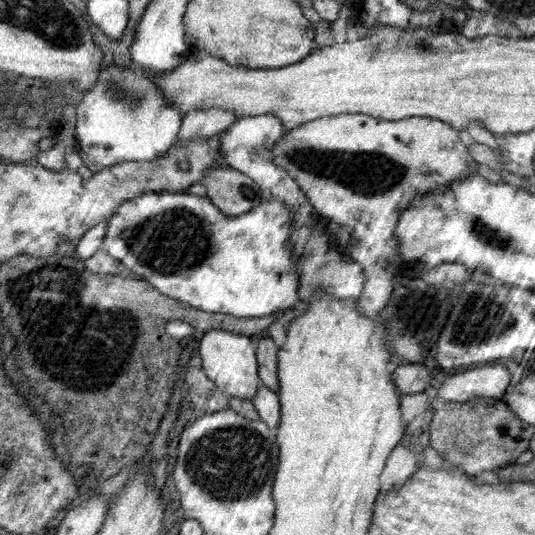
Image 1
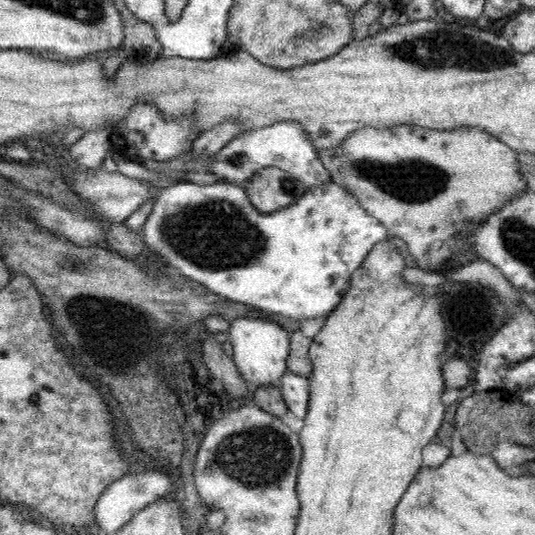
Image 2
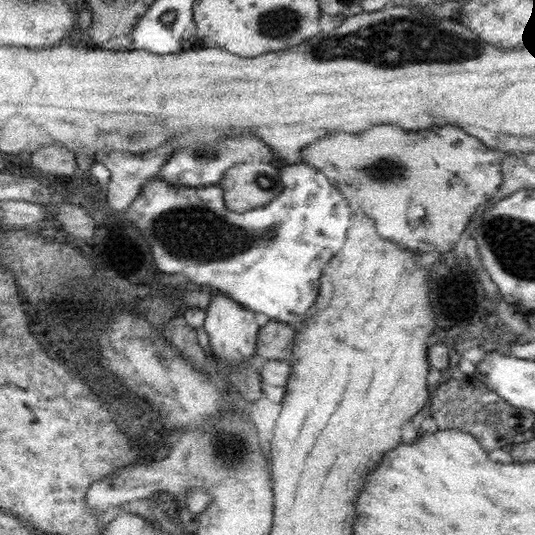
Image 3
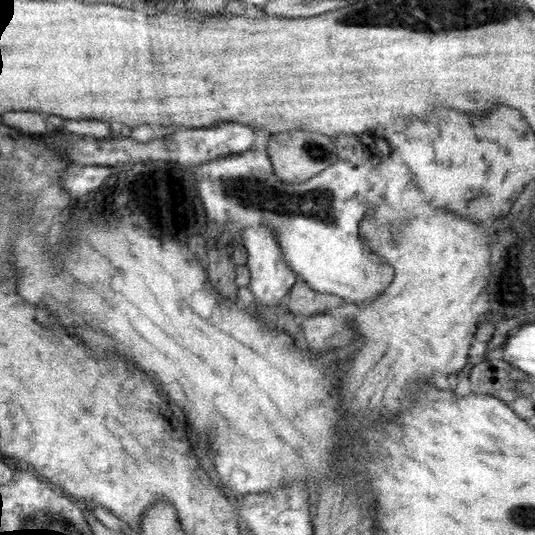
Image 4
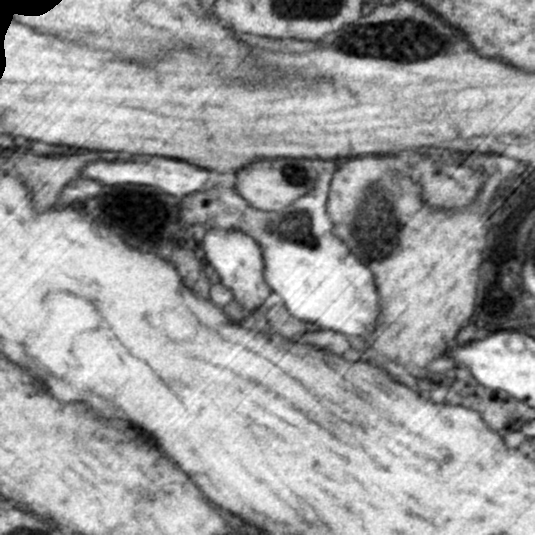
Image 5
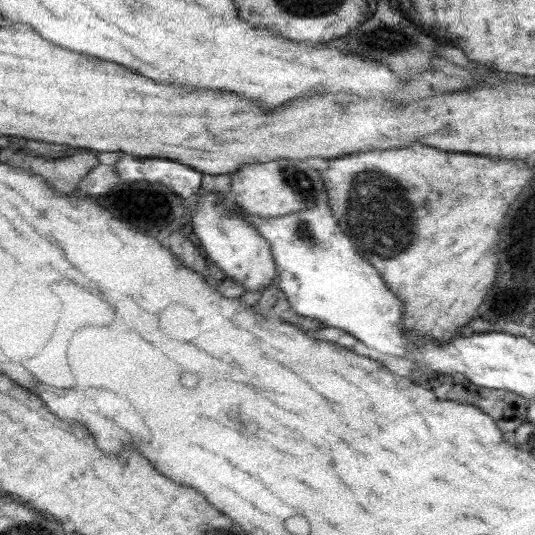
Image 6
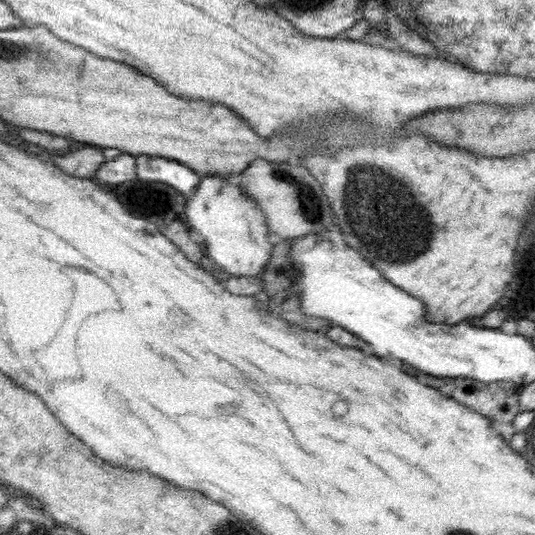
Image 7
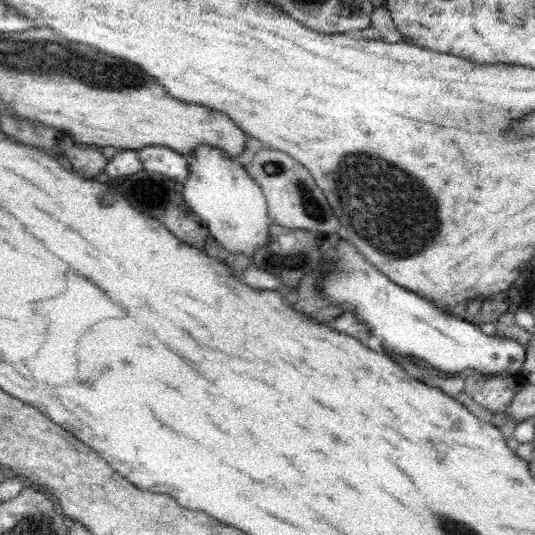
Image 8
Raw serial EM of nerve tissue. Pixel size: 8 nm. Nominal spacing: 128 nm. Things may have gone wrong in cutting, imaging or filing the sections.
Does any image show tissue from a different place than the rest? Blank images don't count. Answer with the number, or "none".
none

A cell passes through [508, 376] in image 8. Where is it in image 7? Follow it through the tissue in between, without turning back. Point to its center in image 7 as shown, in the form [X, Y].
[499, 401]

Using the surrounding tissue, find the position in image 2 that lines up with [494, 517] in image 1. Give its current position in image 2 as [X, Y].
[521, 515]

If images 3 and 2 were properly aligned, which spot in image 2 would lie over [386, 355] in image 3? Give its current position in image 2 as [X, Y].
[411, 365]

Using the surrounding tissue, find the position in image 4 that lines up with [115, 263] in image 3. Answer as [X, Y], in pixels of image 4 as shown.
[160, 223]

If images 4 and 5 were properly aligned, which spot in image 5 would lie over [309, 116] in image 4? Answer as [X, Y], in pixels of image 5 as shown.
[283, 138]

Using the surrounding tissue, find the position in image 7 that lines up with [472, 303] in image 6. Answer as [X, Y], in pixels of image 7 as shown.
[477, 305]

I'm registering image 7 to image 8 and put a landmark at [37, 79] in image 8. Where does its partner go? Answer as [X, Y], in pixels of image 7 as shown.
[40, 77]

